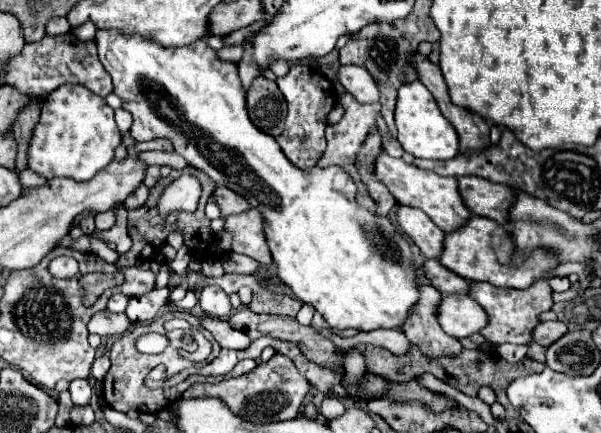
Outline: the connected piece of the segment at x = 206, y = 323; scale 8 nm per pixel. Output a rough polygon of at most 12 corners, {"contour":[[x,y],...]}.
{"contour":[[201,316],[199,322],[221,348],[243,350],[251,342],[227,320]]}

